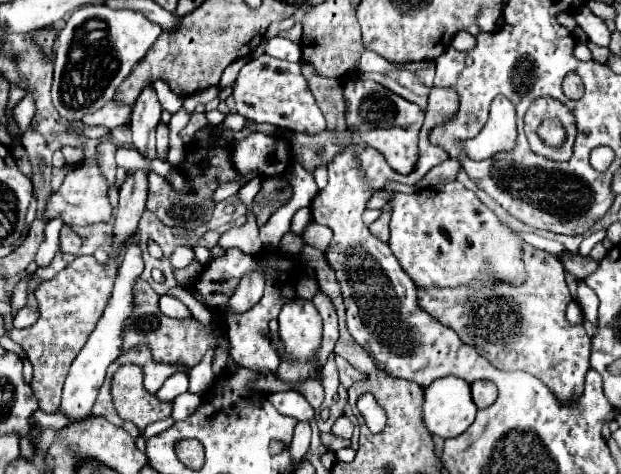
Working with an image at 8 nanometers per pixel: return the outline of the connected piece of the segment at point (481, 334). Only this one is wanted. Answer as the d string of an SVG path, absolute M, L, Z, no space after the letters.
M529 244L523 246L523 264L527 270L527 280L521 286L509 286L509 282L489 282L487 278L481 278L469 286L459 288L441 288L441 290L423 290L417 288L417 304L421 310L425 310L429 316L437 318L443 326L449 326L457 332L461 342L473 346L483 358L487 358L495 368L499 370L523 370L539 378L543 384L547 384L553 394L567 402L573 396L581 394L584 389L584 380L589 366L589 354L591 354L591 338L585 334L583 324L571 324L565 318L567 304L573 300L565 276L563 276L563 264L557 256L551 256L543 250L537 250Z

